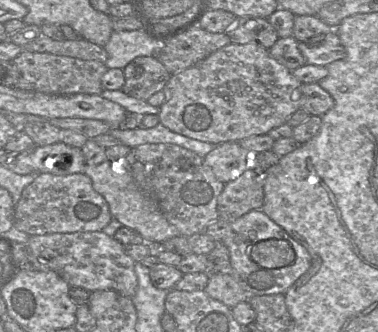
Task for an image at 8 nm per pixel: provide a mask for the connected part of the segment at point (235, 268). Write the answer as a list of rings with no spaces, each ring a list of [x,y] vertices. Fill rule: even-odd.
[[[262,209],[251,210],[228,224],[228,232],[222,242],[227,246],[230,253],[232,275],[248,293],[248,298],[257,295],[285,294],[311,266],[311,254],[308,249],[291,237],[280,225],[264,213]],[[269,238],[287,240],[295,252],[295,261],[290,265],[280,268],[265,268],[253,261],[250,255],[252,244]]]

